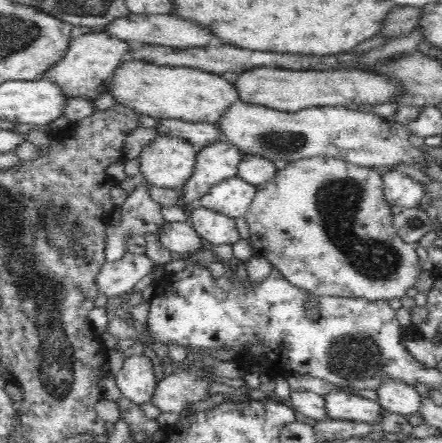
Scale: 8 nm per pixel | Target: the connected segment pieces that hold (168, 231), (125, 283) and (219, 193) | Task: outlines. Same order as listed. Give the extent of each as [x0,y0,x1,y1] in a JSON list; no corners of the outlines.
[[156,220,202,253],[96,253,155,298],[201,177,256,218]]

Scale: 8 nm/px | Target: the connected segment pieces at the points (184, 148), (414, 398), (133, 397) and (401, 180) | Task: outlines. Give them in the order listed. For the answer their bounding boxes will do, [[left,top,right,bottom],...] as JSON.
[[137,135,196,190],[377,381,423,416],[114,355,158,405],[381,171,423,207]]

